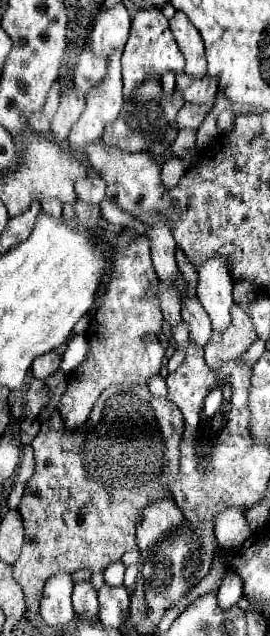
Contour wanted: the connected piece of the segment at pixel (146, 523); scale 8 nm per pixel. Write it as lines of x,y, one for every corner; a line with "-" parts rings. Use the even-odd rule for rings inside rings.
160,497
158,501
150,503
142,509
140,517
142,519
136,525
136,539
140,551
144,551
160,535
168,533
172,527
178,527
184,521
182,511
176,507
172,497

